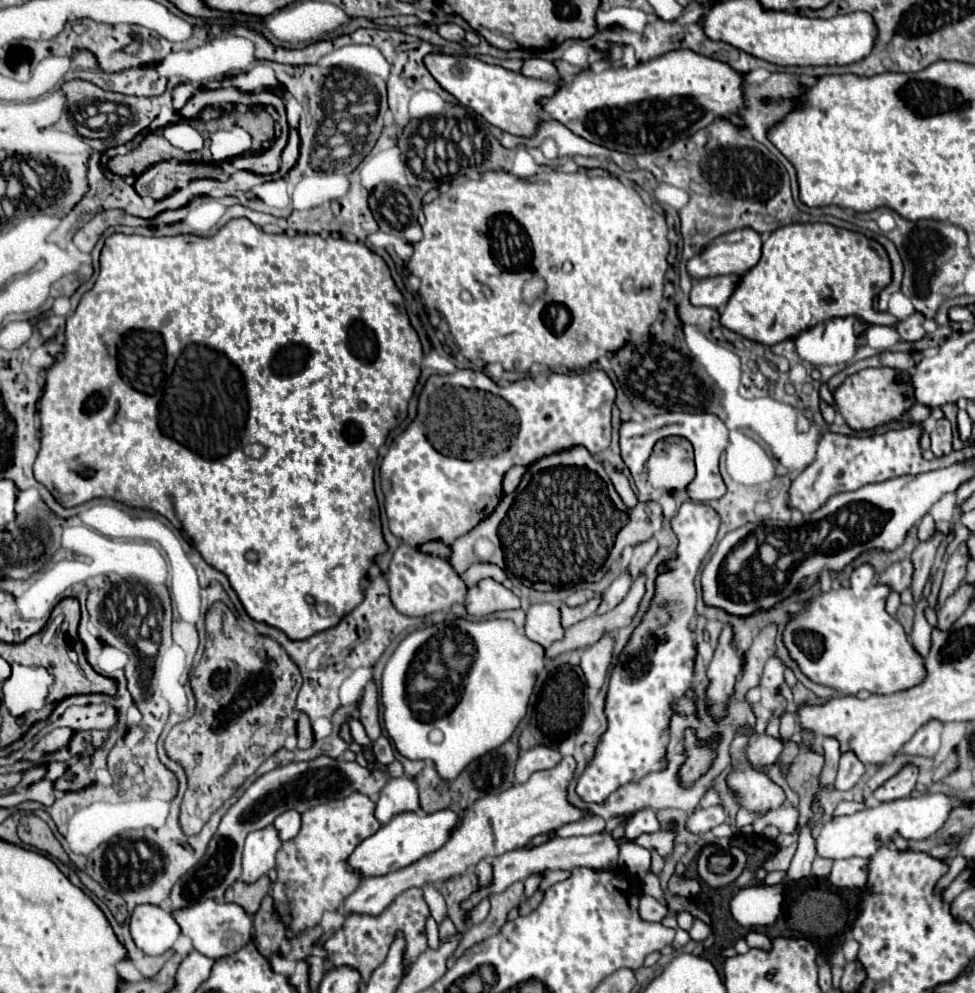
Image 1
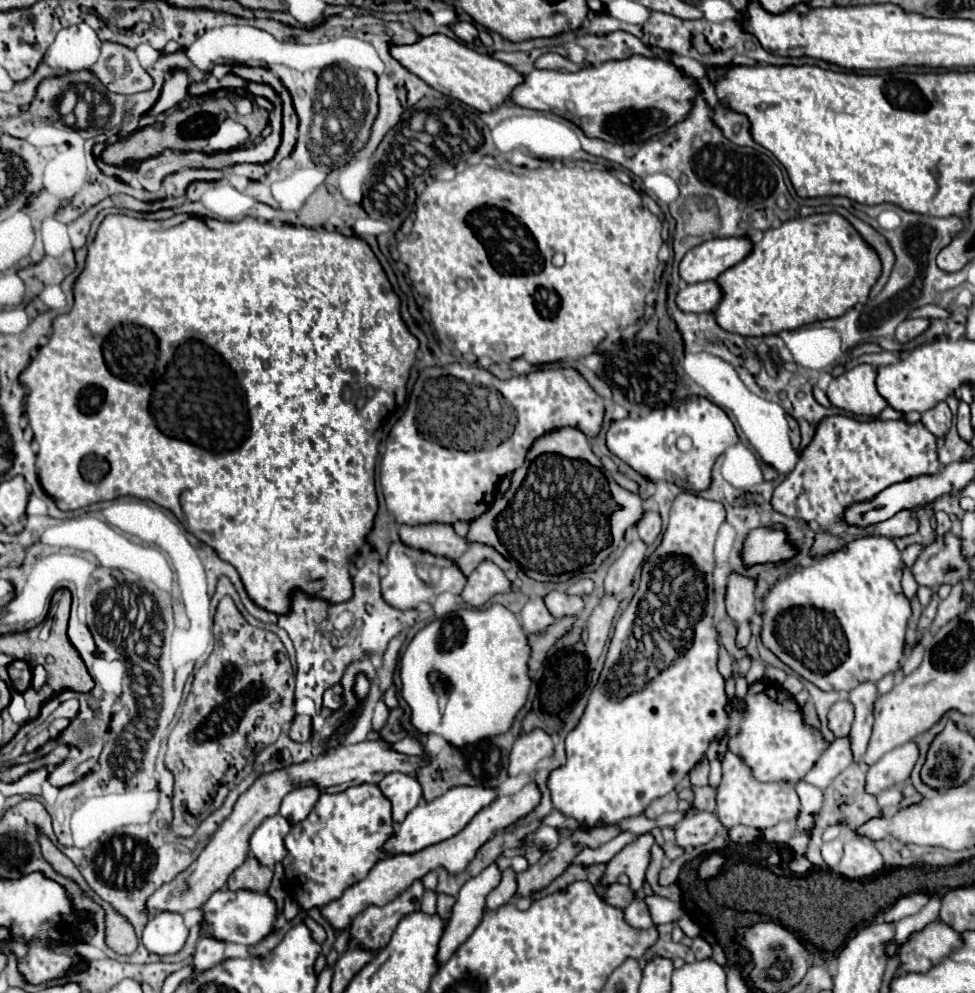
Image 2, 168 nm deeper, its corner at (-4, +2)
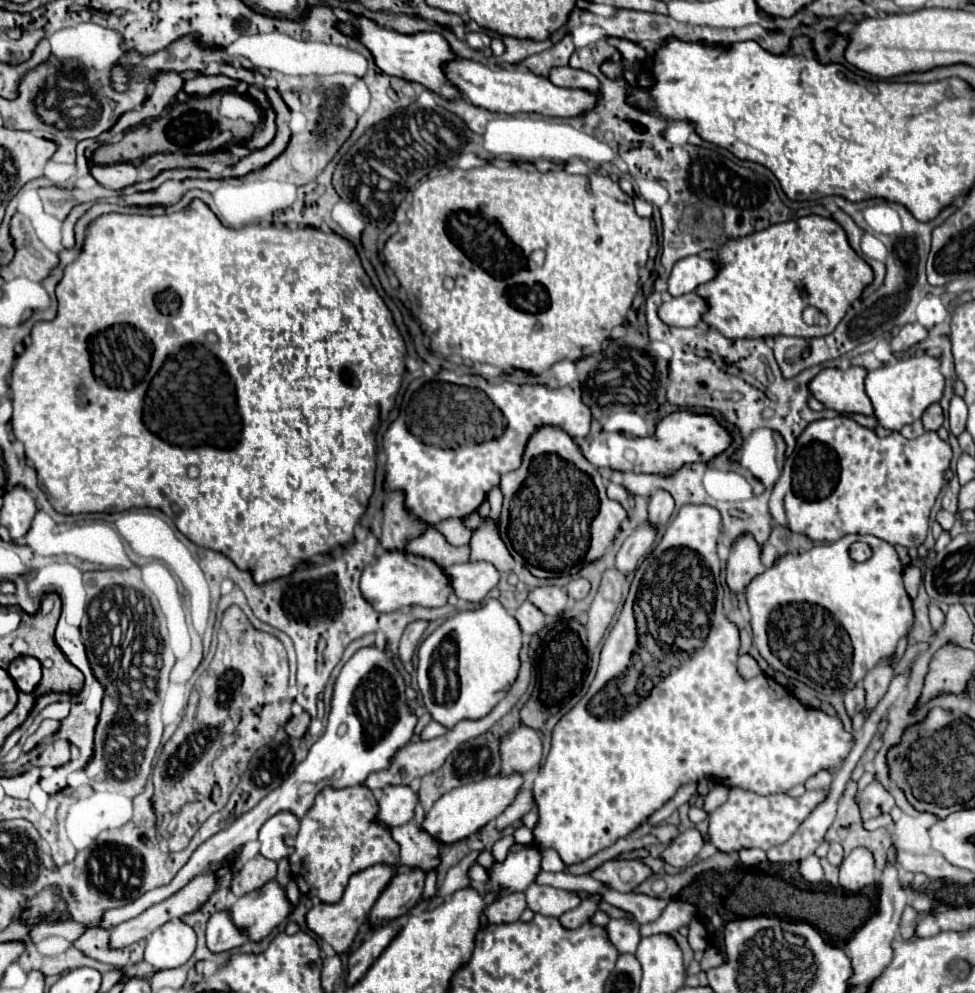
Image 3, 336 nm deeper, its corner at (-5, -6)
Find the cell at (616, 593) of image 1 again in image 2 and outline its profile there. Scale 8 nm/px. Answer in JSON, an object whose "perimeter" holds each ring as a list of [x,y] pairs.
{"perimeter":[[[640,540],[626,546],[624,554],[608,570],[608,576],[606,576],[606,582],[604,582],[606,594],[616,594],[618,588],[626,588],[626,586],[632,584],[636,570],[646,560],[646,550],[648,548]]]}

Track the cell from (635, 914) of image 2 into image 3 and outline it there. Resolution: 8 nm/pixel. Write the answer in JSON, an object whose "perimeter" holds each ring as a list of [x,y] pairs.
{"perimeter":[[[609,920],[605,926],[609,942],[619,950],[619,954],[635,954],[637,942],[641,940],[641,934],[637,930],[637,922],[625,922],[625,920]]]}

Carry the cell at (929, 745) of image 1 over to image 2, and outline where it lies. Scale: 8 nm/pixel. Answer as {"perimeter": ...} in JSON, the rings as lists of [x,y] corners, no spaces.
{"perimeter":[[[906,742],[890,750],[880,758],[880,762],[870,766],[866,778],[866,790],[878,794],[890,786],[902,784],[914,770],[918,758],[920,758],[920,746],[916,746],[916,742]]]}

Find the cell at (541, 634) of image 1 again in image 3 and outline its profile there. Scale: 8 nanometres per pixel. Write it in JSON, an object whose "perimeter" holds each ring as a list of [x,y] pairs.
{"perimeter":[[[523,602],[515,610],[515,620],[519,622],[523,634],[535,634],[537,630],[541,630],[541,626],[545,626],[543,612],[537,610],[537,606],[533,606],[531,602]]]}

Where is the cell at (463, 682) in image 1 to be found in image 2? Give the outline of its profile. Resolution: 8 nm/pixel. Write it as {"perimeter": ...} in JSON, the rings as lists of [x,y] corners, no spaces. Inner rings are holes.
{"perimeter":[[[492,604],[486,610],[458,610],[450,616],[438,618],[424,626],[408,644],[400,658],[400,696],[410,706],[410,722],[418,734],[438,734],[454,748],[466,744],[476,744],[478,740],[500,736],[508,732],[514,724],[516,714],[522,710],[530,690],[530,644],[516,618],[508,608]],[[442,640],[450,642],[446,648],[440,648]],[[446,698],[444,706],[440,702]]]}

